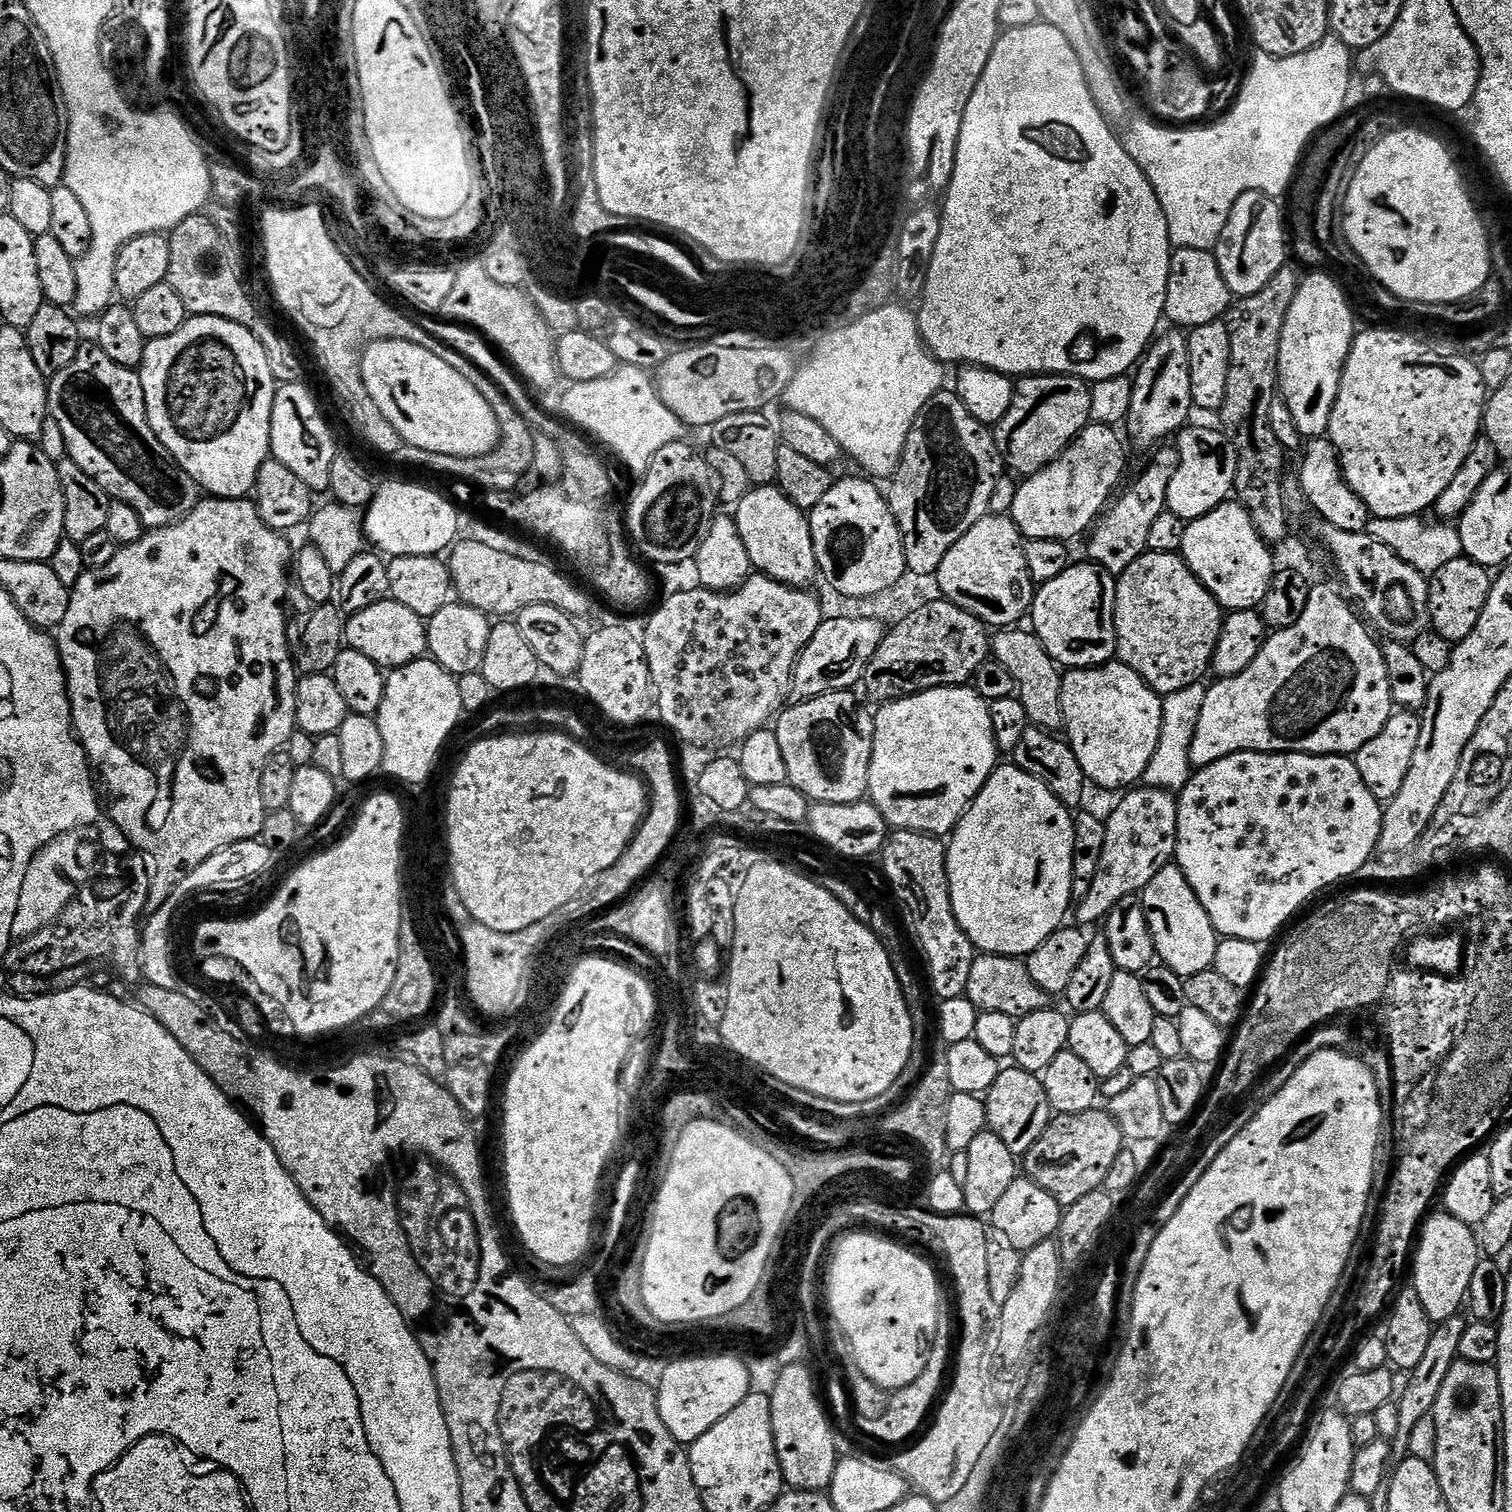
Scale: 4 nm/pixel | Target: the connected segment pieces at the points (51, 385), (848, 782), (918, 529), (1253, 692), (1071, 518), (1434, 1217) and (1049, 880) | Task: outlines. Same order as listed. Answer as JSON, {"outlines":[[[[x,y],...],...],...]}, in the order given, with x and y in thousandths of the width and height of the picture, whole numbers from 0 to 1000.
{"outlines":[[[[54,227],[52,234],[49,234],[49,239],[46,239],[46,242],[44,242],[44,245],[38,245],[38,247],[32,251],[32,274],[36,279],[38,279],[38,284],[41,284],[41,290],[44,290],[44,304],[52,306],[52,308],[54,308],[54,311],[57,311],[57,313],[60,313],[60,316],[62,316],[62,319],[65,319],[65,321],[67,321],[67,324],[70,324],[70,327],[73,328],[75,331],[80,331],[89,335],[89,337],[91,337],[91,341],[94,343],[96,350],[109,349],[116,346],[123,340],[126,340],[126,337],[128,337],[128,335],[133,330],[133,323],[127,318],[126,313],[123,313],[117,308],[112,298],[110,298],[110,295],[107,295],[107,292],[104,292],[104,290],[99,282],[97,274],[97,261],[94,258],[92,245],[89,243],[78,242],[78,239],[74,239],[70,235],[70,231],[65,230],[63,227]]],[[[563,456],[544,459],[538,463],[519,468],[513,477],[512,483],[515,493],[517,493],[521,518],[530,522],[530,525],[533,525],[535,530],[540,532],[568,532],[574,526],[579,477],[577,472],[573,471],[566,464],[566,459]]],[[[623,258],[610,269],[604,276],[604,282],[599,290],[598,300],[593,314],[589,315],[590,323],[587,323],[586,330],[595,349],[601,378],[604,380],[618,380],[626,364],[644,348],[650,341],[654,341],[655,329],[659,323],[659,317],[663,313],[661,298],[657,284],[647,279],[632,259]]],[[[868,386],[865,390],[864,403],[861,403],[861,409],[858,409],[858,411],[856,411],[856,414],[853,415],[842,417],[836,424],[835,430],[832,430],[832,435],[829,435],[829,438],[827,438],[827,440],[824,440],[824,443],[821,443],[821,446],[814,447],[810,450],[805,449],[804,453],[799,455],[798,465],[796,466],[795,472],[792,475],[792,483],[790,483],[790,491],[787,491],[787,504],[789,509],[797,508],[813,499],[819,497],[863,497],[867,500],[894,501],[901,493],[903,493],[903,491],[906,491],[906,488],[914,485],[914,480],[917,480],[917,478],[922,470],[919,446],[917,440],[915,430],[912,425],[910,427],[911,421],[906,417],[905,413],[897,407],[895,400],[886,391],[884,392],[878,386]]],[[[720,280],[701,300],[699,304],[694,305],[689,311],[674,318],[668,341],[674,348],[675,354],[680,357],[694,356],[709,358],[711,354],[716,355],[724,347],[731,334],[736,330],[737,326],[741,322],[741,317],[743,315],[743,294],[738,286],[739,284],[735,280]]],[[[950,801],[941,808],[938,815],[935,835],[933,839],[933,849],[938,853],[938,858],[940,858],[940,864],[943,864],[943,869],[948,876],[952,877],[964,870],[970,860],[972,845],[975,843],[975,837],[978,837],[980,833],[980,829],[977,815],[972,810],[964,808],[964,806],[956,801]]],[[[671,504],[667,505],[662,505],[655,512],[653,517],[649,520],[649,522],[643,528],[643,532],[638,536],[638,540],[632,545],[628,551],[626,556],[627,562],[627,585],[628,586],[628,594],[631,599],[631,604],[636,612],[636,615],[642,620],[649,630],[657,632],[671,632],[673,634],[679,634],[694,618],[697,618],[704,610],[704,605],[707,605],[710,600],[709,594],[709,576],[710,575],[710,546],[709,546],[710,540],[708,535],[700,528],[697,528],[692,519],[687,517],[684,512],[679,512]]]]}

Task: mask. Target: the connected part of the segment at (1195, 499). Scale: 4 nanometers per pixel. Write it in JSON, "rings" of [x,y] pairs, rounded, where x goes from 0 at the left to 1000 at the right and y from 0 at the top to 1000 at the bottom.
{"rings":[[[784,282],[777,292],[776,296],[780,302],[774,316],[771,334],[772,338],[779,340],[779,343],[784,345],[800,340],[800,337],[810,333],[815,327],[817,321],[817,298],[812,289],[806,282],[788,282]]]}

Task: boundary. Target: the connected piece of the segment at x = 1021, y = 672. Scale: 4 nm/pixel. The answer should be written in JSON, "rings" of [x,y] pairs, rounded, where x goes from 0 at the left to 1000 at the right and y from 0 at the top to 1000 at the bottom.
{"rings":[[[677,415],[662,416],[655,425],[657,435],[663,438],[665,443],[670,446],[673,460],[679,469],[682,479],[698,484],[703,481],[704,474],[702,472],[702,451],[703,446],[700,440],[694,435],[685,419]]]}

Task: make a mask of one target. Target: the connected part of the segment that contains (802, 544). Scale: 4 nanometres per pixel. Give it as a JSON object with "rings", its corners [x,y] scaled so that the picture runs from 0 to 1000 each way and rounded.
{"rings":[[[500,321],[489,330],[485,336],[485,343],[488,348],[488,353],[491,353],[491,358],[493,361],[493,366],[496,366],[496,372],[501,379],[512,382],[518,386],[525,389],[536,387],[537,383],[540,383],[541,376],[538,358],[536,353],[534,341],[532,337],[525,335],[522,329],[515,321]]]}

